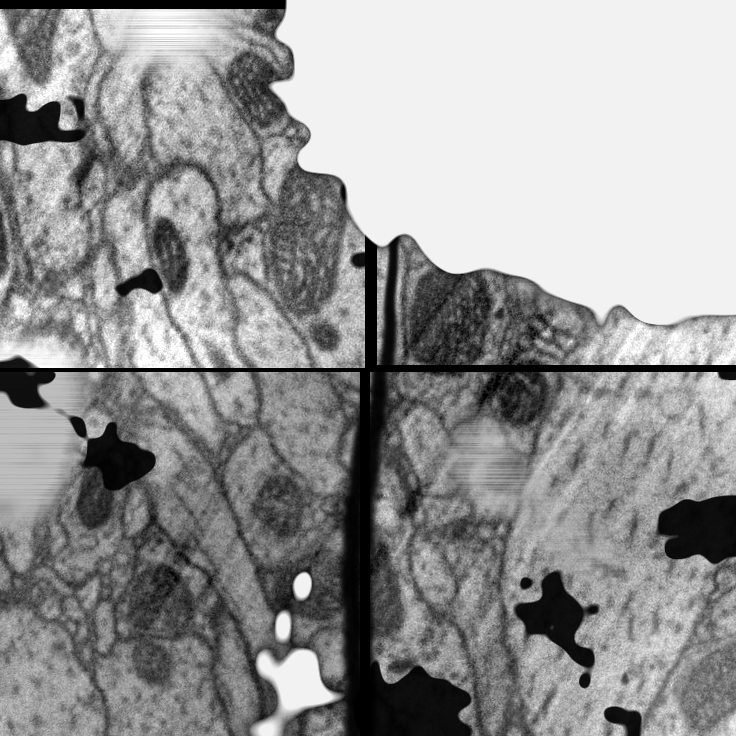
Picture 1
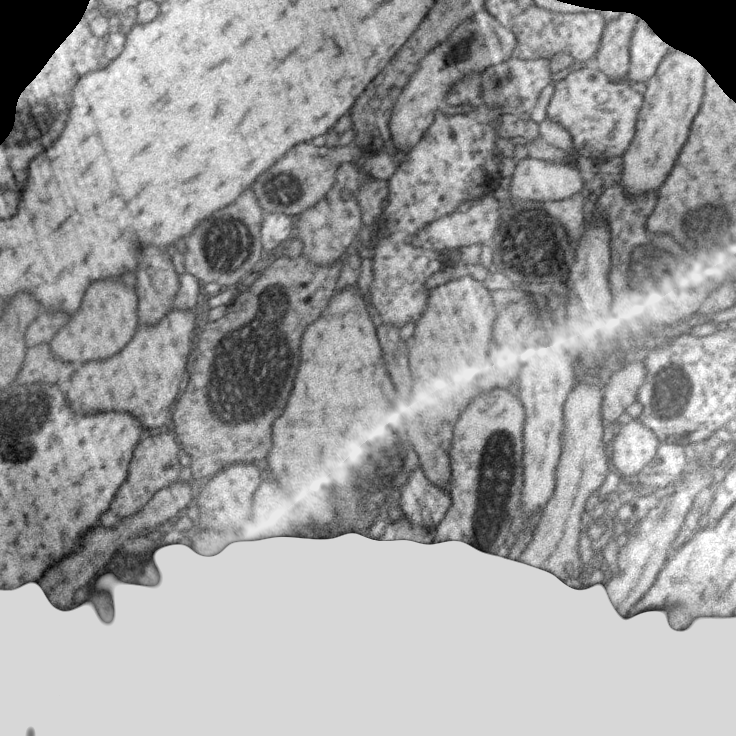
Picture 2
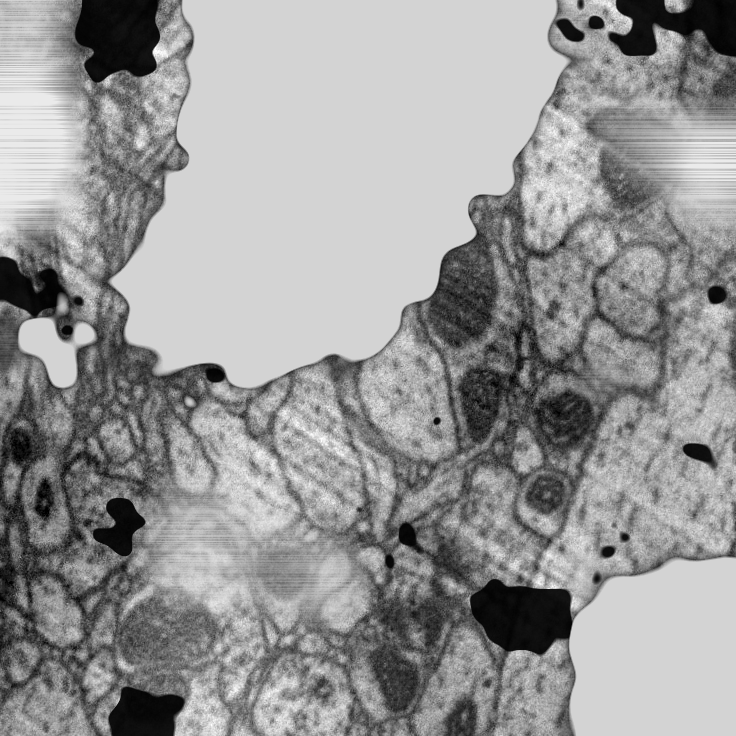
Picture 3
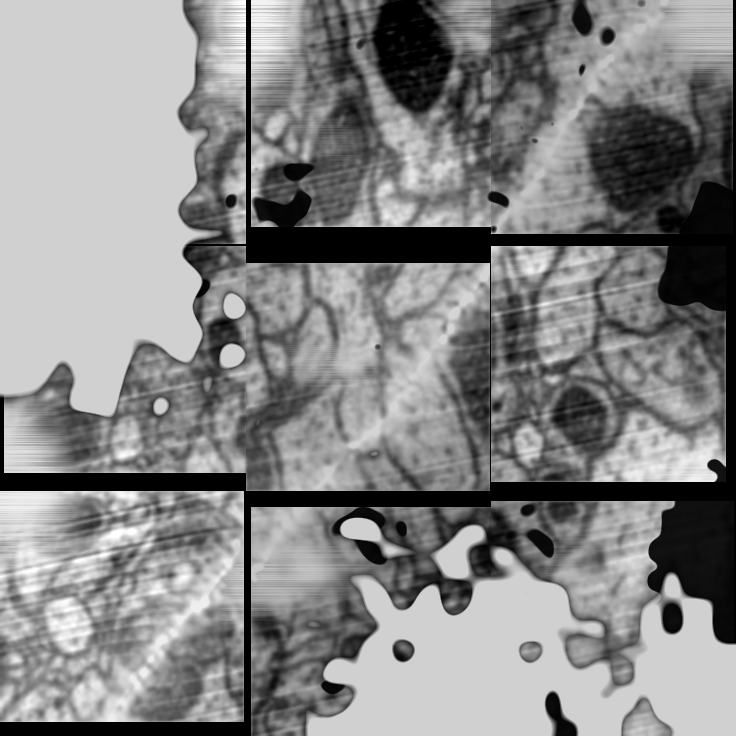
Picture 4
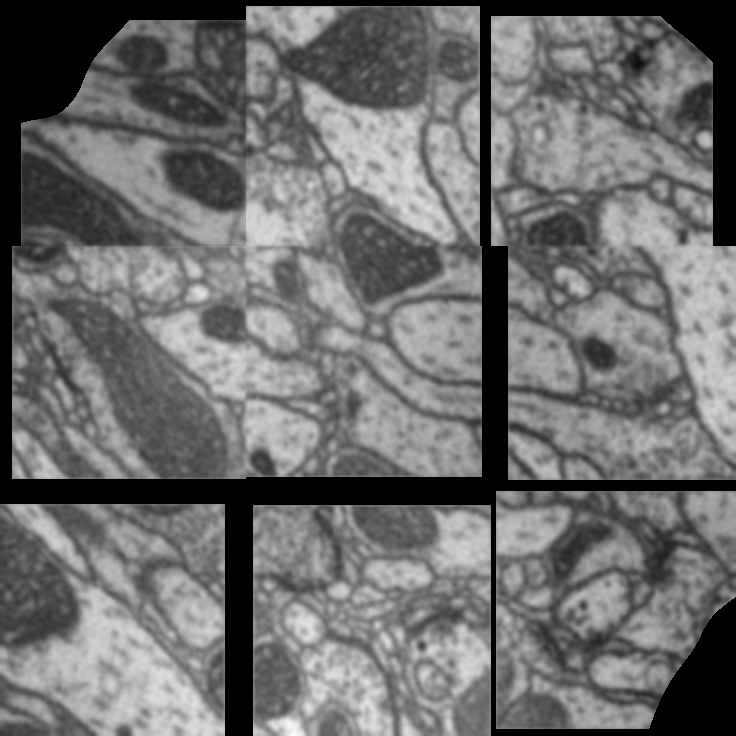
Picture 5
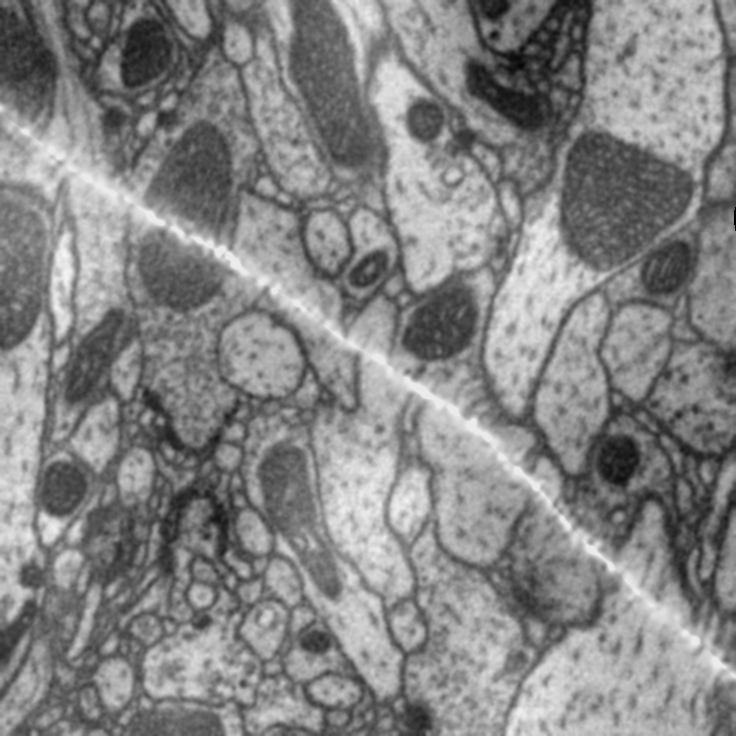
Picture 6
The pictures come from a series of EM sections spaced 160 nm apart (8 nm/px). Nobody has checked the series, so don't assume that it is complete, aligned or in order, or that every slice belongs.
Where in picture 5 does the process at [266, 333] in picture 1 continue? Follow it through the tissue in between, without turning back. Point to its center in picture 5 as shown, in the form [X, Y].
[371, 416]

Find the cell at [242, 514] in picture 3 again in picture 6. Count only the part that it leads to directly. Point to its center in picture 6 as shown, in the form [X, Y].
[278, 468]

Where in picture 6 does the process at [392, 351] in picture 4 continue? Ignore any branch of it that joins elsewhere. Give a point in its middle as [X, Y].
[476, 500]

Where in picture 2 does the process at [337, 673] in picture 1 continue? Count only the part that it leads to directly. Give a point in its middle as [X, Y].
[534, 179]

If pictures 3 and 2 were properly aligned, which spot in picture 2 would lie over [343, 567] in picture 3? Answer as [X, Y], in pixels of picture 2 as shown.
[485, 219]

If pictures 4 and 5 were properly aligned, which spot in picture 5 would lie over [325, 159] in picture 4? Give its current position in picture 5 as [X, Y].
[197, 271]

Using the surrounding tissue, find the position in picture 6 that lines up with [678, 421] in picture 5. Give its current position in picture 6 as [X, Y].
[504, 644]

